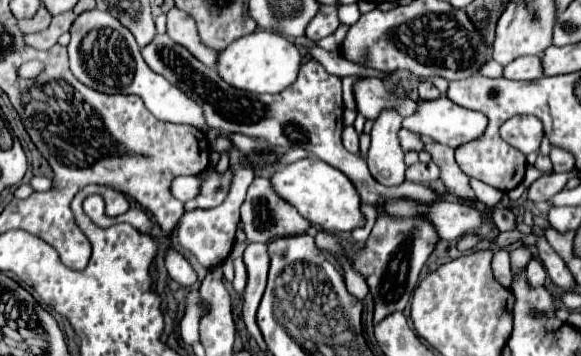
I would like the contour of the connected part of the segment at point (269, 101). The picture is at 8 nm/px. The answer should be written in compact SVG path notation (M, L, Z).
M156 35L154 41L142 49L142 55L152 71L164 75L166 79L170 79L170 83L182 87L186 95L202 103L202 109L206 109L206 123L210 123L210 127L218 129L220 133L242 133L280 149L302 147L328 165L340 169L354 183L360 197L370 199L372 203L374 199L382 199L382 195L386 195L388 199L390 195L410 195L410 199L422 199L422 203L432 203L434 199L438 199L434 191L430 191L426 185L404 181L398 187L382 187L380 183L374 183L374 177L370 175L364 157L344 149L340 139L344 129L342 81L340 77L326 73L326 69L316 59L300 65L298 79L284 91L276 95L258 95L222 83L212 67L204 67L186 47L174 43L168 35Z

